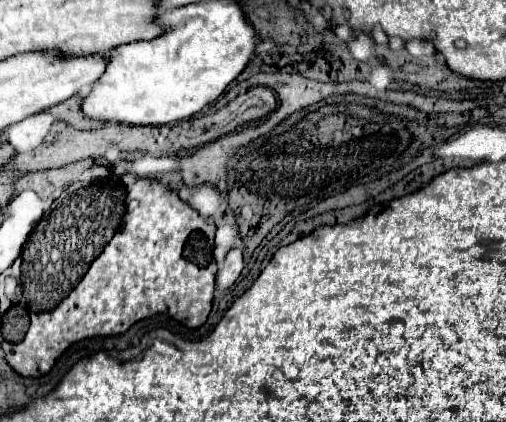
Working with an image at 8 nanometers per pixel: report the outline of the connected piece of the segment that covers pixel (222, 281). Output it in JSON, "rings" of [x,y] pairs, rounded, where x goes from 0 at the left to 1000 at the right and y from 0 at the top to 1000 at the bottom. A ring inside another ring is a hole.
{"rings":[[[458,590],[458,595],[447,604],[447,614],[443,614],[443,623],[435,628],[435,637],[431,637],[427,680],[431,680],[431,685],[451,685],[451,680],[470,661],[478,633],[482,633],[482,628],[478,628],[478,595],[474,595],[474,590]]]}

